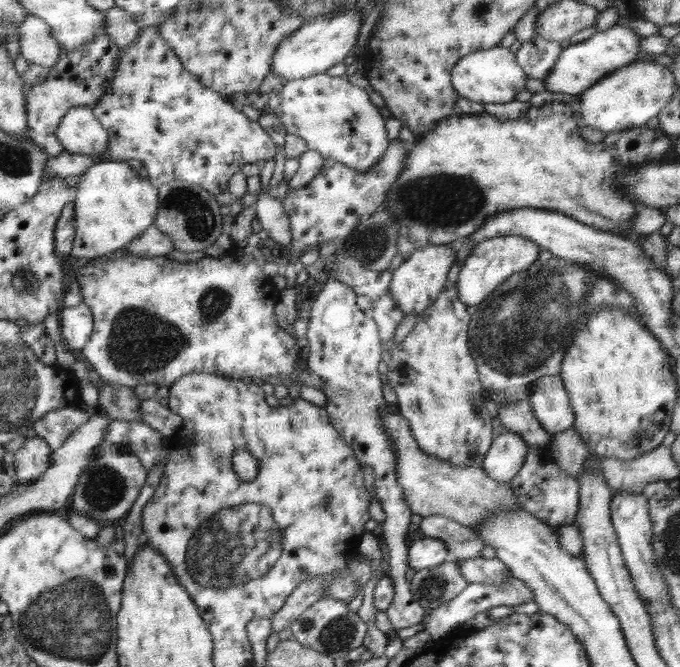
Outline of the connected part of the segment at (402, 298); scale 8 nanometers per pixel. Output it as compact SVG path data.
M424 245L414 251L408 259L393 270L389 290L393 295L394 305L402 309L407 316L419 315L449 287L448 272L456 260L456 250L452 245Z

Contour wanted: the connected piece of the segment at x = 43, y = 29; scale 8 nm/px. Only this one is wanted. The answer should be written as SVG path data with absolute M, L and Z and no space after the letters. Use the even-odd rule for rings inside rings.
M34 15L26 16L26 20L17 26L19 32L20 54L31 64L40 66L56 66L63 48L53 37L52 29L46 21Z

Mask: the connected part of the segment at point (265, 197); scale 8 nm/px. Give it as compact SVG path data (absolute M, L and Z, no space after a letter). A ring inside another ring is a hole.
M262 182L262 185L263 188L258 194L258 201L254 204L255 216L262 224L262 230L268 231L270 238L274 239L282 247L290 247L292 234L282 204L280 200L272 198L268 193L268 183Z

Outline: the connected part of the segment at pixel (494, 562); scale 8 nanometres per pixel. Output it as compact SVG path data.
M482 556L470 557L464 560L455 560L458 568L467 582L490 583L490 585L500 585L508 583L510 571L505 564L496 557L486 559Z

